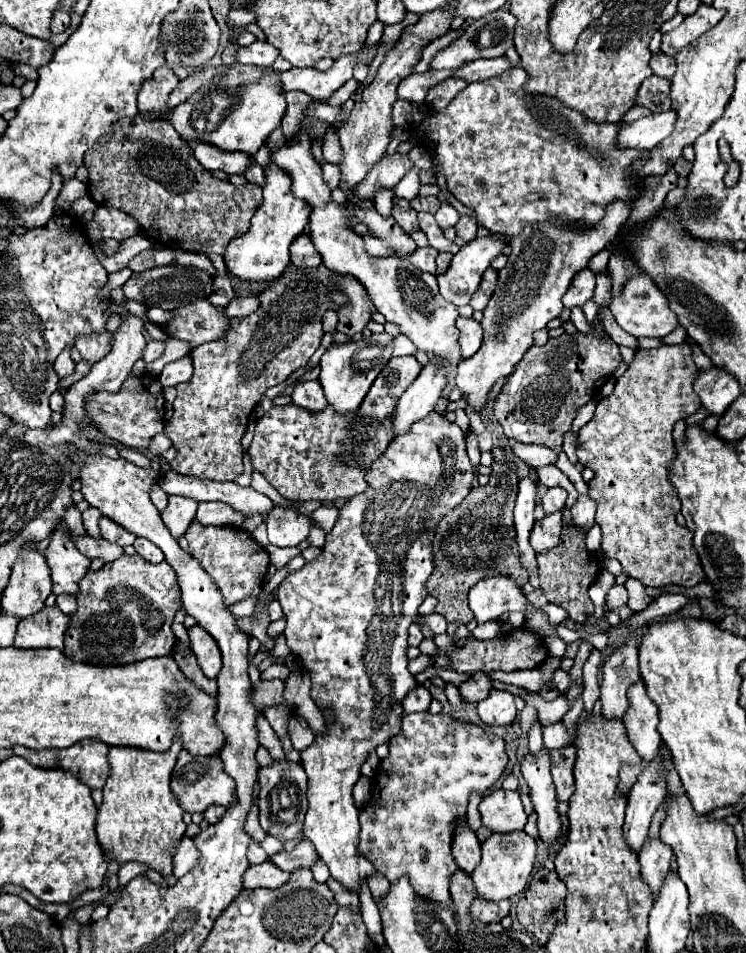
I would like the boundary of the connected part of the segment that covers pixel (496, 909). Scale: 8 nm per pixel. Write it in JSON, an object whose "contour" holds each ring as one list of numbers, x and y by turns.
{"contour":[[476,898,470,906,470,916,474,916,478,922,500,922,506,914,510,912,510,900,504,902,484,902,480,898]]}

